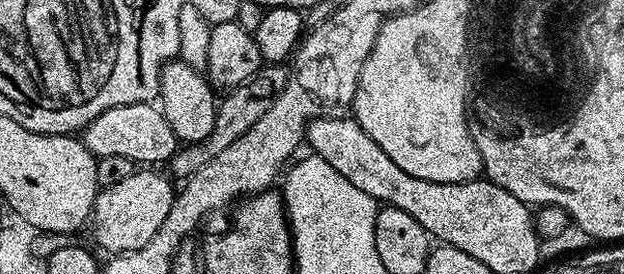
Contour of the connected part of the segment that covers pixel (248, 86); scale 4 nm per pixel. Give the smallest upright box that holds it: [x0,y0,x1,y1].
[169,65,288,181]

